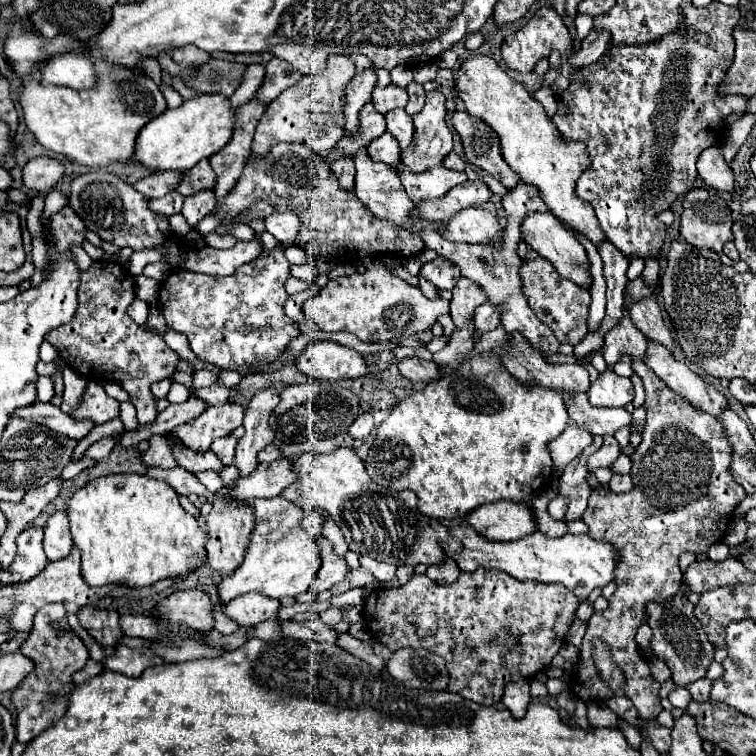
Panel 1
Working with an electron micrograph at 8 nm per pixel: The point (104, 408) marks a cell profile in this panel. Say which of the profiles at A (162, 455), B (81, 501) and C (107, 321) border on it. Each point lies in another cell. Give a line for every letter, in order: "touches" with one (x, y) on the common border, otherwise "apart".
A: apart
B: apart
C: touches (96, 381)

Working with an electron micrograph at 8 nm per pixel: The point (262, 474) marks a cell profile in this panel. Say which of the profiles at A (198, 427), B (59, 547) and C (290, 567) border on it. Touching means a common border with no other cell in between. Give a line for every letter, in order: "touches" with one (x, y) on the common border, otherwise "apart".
A: apart
B: apart
C: touches (266, 498)

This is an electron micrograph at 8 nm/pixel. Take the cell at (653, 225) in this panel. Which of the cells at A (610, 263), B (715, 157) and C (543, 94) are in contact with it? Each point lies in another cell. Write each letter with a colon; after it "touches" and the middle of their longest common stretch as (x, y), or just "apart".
A: touches (617, 248)
B: touches (700, 154)
C: touches (556, 106)

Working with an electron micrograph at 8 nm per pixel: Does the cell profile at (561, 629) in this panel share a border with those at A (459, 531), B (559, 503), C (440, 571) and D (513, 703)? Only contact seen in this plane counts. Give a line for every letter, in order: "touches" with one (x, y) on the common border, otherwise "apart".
A: touches (525, 580)
B: apart
C: touches (440, 582)
D: touches (503, 690)

